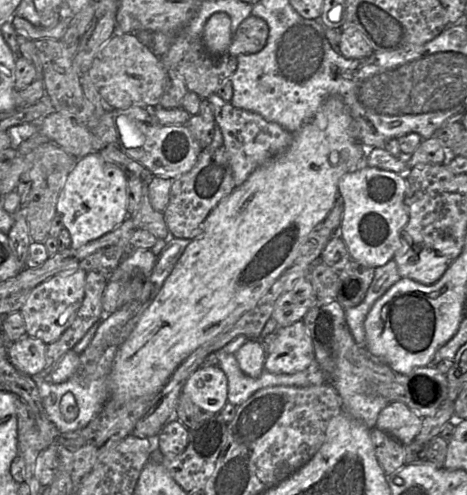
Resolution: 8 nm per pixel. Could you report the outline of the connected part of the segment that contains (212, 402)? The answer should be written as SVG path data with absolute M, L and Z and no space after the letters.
M219 366L199 367L187 379L182 393L202 412L216 414L228 403L228 381Z

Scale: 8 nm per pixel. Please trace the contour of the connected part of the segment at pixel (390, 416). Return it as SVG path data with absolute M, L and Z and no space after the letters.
M392 401L379 413L375 427L407 445L420 432L422 421L407 405Z

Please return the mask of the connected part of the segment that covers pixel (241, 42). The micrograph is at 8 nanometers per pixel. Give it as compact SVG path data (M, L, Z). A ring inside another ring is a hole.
M249 16L233 34L228 54L255 54L261 51L269 36L268 24L259 17Z

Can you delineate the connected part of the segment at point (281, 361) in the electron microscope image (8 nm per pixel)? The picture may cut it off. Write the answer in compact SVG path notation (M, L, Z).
M303 321L279 327L273 349L266 355L264 370L273 374L295 374L314 361L311 337Z

